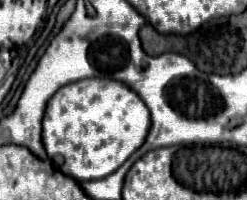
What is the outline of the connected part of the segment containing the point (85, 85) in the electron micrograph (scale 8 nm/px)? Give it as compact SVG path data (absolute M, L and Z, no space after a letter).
M92 77L64 85L54 93L54 97L48 101L46 115L42 121L42 141L54 167L60 169L64 175L76 179L78 183L84 183L90 179L108 177L110 173L118 171L122 163L144 145L148 127L150 111L140 99L140 95L136 95L136 91L132 91L126 83L108 77Z

